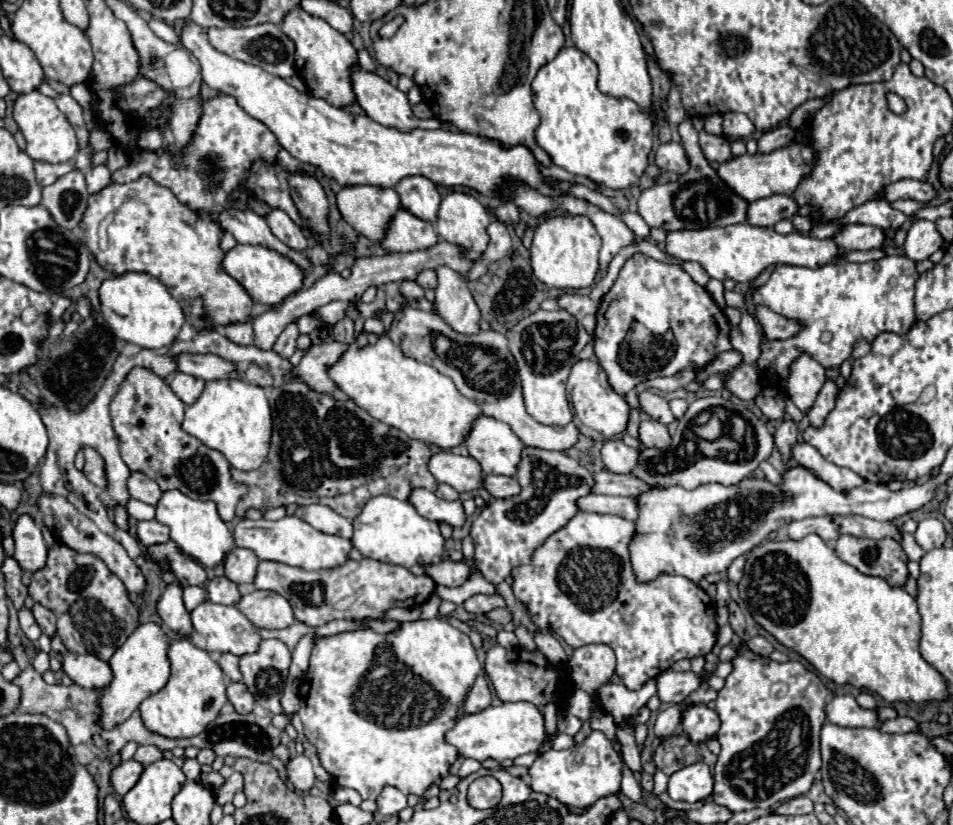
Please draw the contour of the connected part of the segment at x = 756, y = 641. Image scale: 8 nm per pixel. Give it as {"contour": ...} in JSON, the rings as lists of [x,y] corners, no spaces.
{"contour":[[[752,637],[752,639],[748,639],[748,647],[754,651],[754,653],[758,653],[758,655],[770,655],[772,651],[774,651],[774,647],[772,647],[772,643],[768,641],[768,639],[764,639],[764,637]]]}

